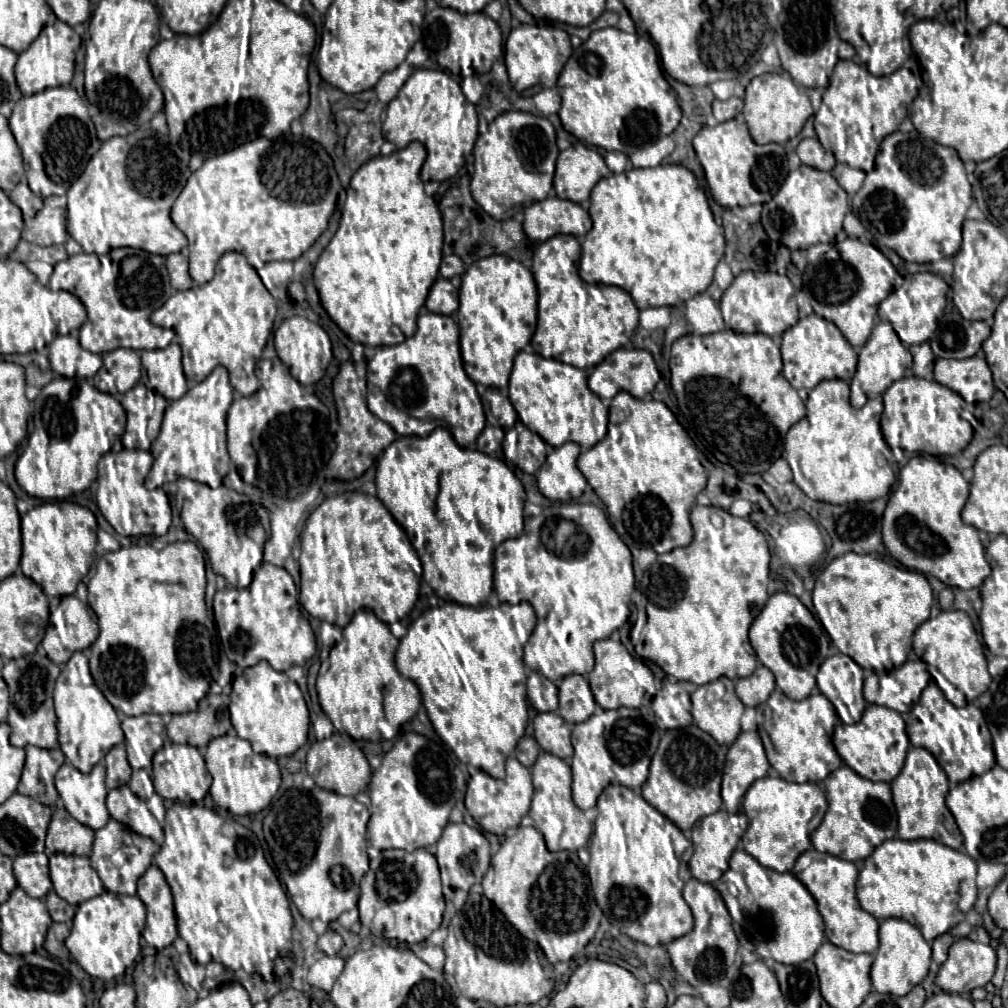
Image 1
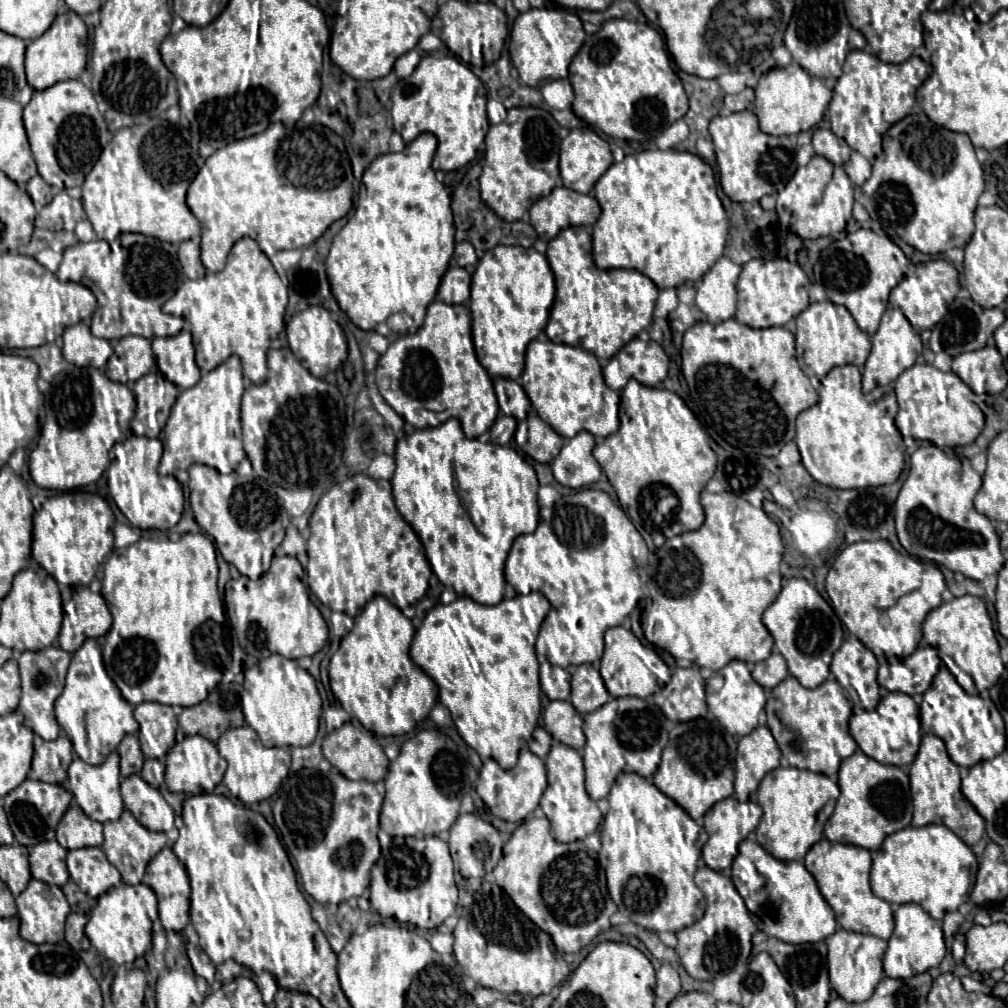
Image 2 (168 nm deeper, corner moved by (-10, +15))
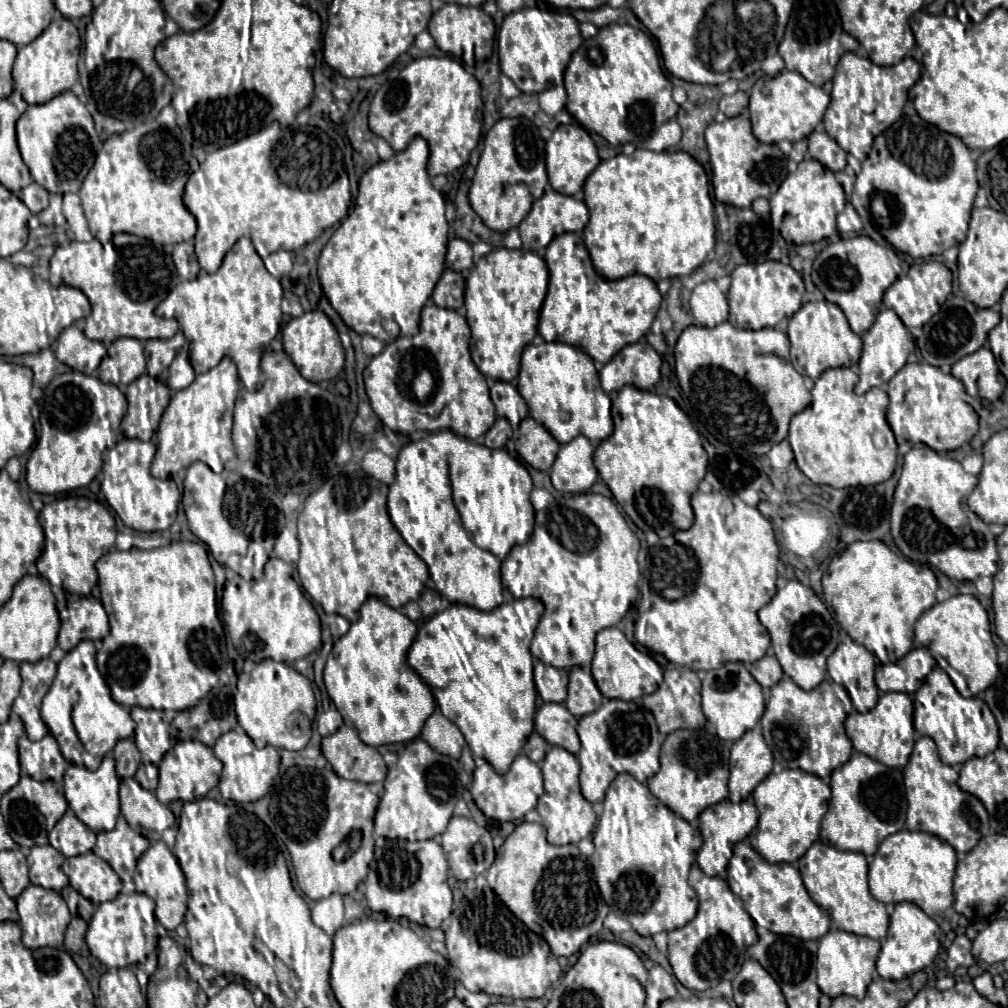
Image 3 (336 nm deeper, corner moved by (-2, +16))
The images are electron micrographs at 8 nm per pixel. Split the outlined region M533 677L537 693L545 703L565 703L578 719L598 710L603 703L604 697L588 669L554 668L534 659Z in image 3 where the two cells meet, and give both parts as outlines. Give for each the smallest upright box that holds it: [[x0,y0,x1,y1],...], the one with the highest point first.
[[533,659,569,703],[565,667,604,719]]

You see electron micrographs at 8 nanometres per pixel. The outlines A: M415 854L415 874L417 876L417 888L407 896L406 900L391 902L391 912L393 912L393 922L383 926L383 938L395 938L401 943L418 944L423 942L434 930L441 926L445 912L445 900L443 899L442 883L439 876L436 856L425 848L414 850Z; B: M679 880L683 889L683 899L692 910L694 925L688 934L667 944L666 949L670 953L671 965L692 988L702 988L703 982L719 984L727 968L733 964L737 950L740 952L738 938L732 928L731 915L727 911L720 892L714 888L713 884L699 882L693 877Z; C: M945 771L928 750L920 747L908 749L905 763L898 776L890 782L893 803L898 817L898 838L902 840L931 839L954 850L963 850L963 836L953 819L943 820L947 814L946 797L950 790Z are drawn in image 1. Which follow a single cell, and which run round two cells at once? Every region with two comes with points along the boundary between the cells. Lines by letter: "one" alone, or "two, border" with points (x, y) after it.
A: one
B: one
C: one

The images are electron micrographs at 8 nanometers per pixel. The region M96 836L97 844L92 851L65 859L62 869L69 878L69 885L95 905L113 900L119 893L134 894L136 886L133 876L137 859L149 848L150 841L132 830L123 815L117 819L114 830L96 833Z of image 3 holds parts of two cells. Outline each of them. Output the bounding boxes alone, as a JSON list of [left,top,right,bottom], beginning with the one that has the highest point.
[[92,815,150,894],[62,851,122,905]]

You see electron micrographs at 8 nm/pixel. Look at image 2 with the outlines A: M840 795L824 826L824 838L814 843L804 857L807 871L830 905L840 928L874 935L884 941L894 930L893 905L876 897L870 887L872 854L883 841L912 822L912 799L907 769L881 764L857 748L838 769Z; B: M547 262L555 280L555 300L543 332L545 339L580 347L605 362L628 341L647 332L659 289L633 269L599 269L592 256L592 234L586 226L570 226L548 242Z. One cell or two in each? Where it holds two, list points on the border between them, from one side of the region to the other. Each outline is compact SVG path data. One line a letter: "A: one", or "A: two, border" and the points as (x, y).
A: two, border (824, 838), (826, 837), (833, 842), (856, 844), (872, 853)
B: one

